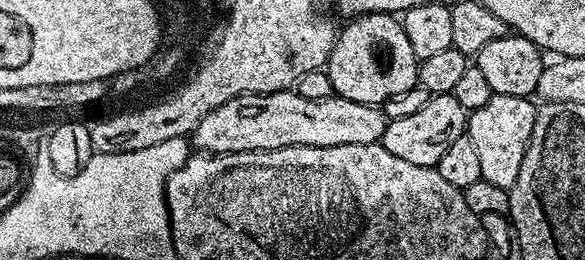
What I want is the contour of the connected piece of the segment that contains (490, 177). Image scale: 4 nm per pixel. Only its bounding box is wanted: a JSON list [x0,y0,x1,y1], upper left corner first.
[466,93,537,191]

